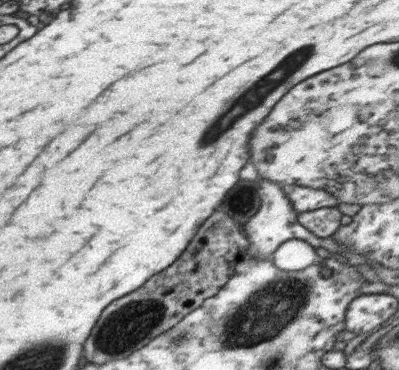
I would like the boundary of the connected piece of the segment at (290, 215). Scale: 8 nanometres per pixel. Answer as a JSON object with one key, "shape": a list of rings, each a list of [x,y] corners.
{"shape":[[[265,178],[259,181],[259,197],[261,197],[261,205],[259,210],[247,223],[245,231],[247,231],[247,239],[249,240],[249,248],[247,256],[259,260],[259,258],[271,258],[273,252],[285,241],[296,238],[304,240],[313,248],[323,247],[329,252],[340,252],[339,244],[334,239],[334,235],[329,237],[317,237],[311,233],[305,226],[299,223],[297,219],[298,213],[295,212],[291,200],[285,195],[283,186]]]}

